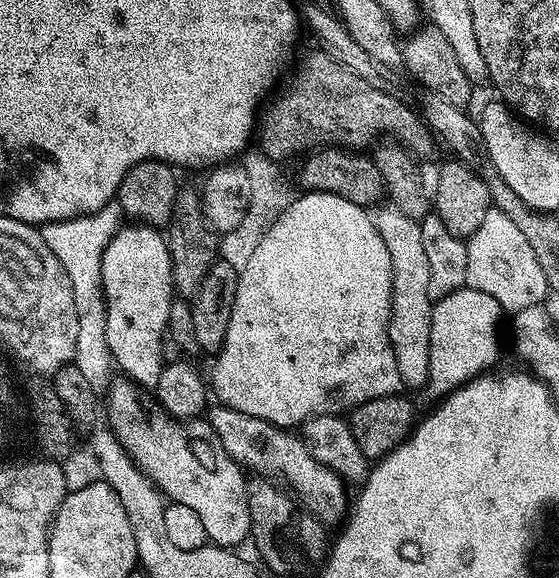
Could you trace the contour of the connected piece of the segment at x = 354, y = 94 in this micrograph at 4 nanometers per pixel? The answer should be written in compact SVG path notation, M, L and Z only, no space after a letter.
M319 51L311 52L301 59L300 70L293 75L292 82L269 105L267 102L266 108L259 114L259 152L280 163L284 161L283 157L288 157L291 153L301 152L300 154L303 154L305 152L305 150L303 151L304 145L308 148L308 151L315 151L321 147L339 147L353 151L364 151L364 148L367 150L373 142L385 135L395 139L417 158L423 159L431 151L434 137L428 126L421 121L415 110L413 112L408 106L400 105L399 99L393 94L394 92L372 87L361 76L342 66L341 63L335 62L329 55Z

